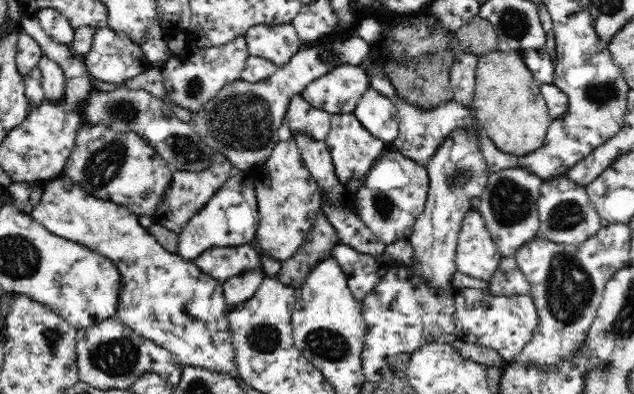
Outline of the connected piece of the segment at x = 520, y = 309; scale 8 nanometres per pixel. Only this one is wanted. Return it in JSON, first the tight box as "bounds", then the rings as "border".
{"bounds":[453,287,539,362],"border":[[[466,287],[457,290],[453,298],[457,338],[496,349],[506,362],[524,349],[538,327],[539,313],[531,295],[494,296],[486,290]]]}

